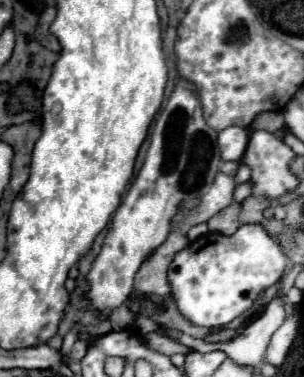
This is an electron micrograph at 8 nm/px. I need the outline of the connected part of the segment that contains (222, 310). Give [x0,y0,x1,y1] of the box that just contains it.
[168,224,286,328]

